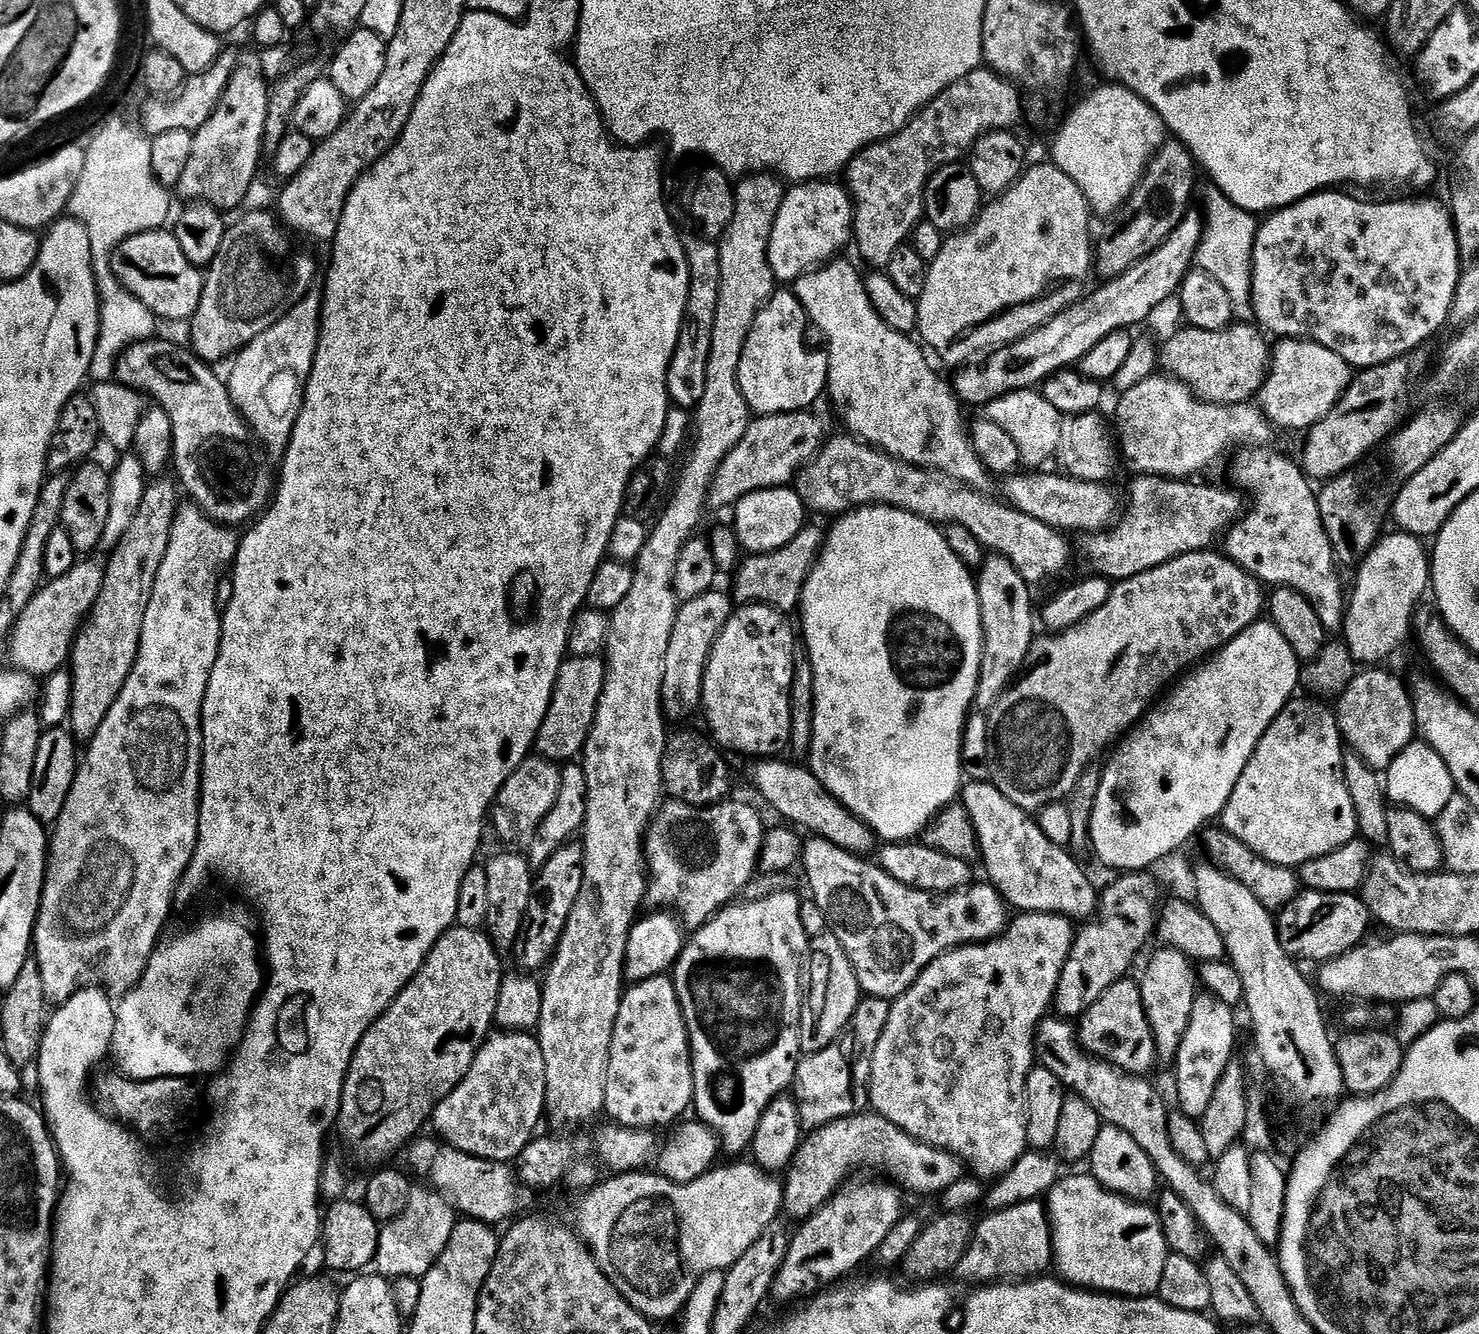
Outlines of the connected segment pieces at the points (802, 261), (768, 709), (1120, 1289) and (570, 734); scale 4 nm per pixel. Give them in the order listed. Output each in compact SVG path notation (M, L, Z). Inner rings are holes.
M800 182L789 187L783 199L779 201L773 232L768 244L768 264L772 267L775 279L781 285L792 286L796 283L796 274L810 266L818 256L818 262L829 263L827 258L820 258L820 204L815 182ZM814 216L818 220L812 224ZM818 250L818 254L814 252Z
M746 602L733 609L733 615L727 620L726 626L716 637L712 644L712 650L708 656L707 668L703 674L703 690L701 692L701 711L704 712L706 724L709 727L707 733L714 746L725 753L732 752L750 758L749 760L765 760L777 757L778 753L790 748L791 740L791 688L795 677L795 652L798 649L798 634L794 632L791 620L785 613L779 612L768 604L759 602Z
M1091 1174L1076 1176L1073 1180L1061 1179L1060 1183L1047 1193L1052 1225L1052 1255L1054 1268L1069 1285L1081 1290L1111 1294L1125 1298L1148 1298L1159 1293L1162 1274L1170 1255L1163 1226L1157 1216L1157 1209L1144 1204L1135 1204L1127 1195L1117 1195L1103 1187Z
M599 655L568 658L561 663L552 701L534 745L535 751L541 757L553 762L572 762L581 755L594 722L595 708L602 692L603 676L604 661Z

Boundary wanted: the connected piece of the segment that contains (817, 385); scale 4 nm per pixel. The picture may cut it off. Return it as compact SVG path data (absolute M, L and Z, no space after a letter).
M792 290L777 291L757 314L737 368L741 394L757 417L779 418L784 412L802 412L825 395L828 357L821 349L819 352L808 345L808 328L808 315Z

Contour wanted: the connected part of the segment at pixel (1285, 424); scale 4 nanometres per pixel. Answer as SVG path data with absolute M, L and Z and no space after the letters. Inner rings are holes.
M1282 338L1276 344L1270 354L1269 377L1256 395L1257 407L1277 429L1309 431L1333 410L1351 384L1354 370L1341 355L1312 340Z

